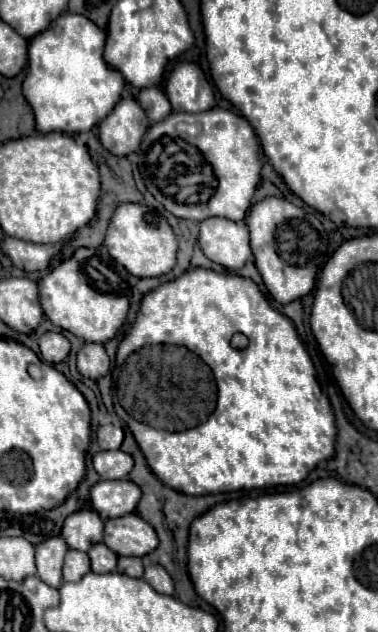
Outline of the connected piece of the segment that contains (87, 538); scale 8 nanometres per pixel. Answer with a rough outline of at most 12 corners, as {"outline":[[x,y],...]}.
{"outline":[[93,510],[67,516],[61,538],[87,552],[103,538],[103,522]]}

